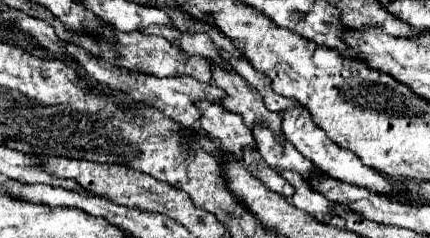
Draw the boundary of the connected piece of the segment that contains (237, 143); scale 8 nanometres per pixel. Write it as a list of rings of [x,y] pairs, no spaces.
[[[202,101],[198,103],[202,117],[200,123],[208,137],[218,139],[224,151],[234,153],[238,159],[242,157],[244,147],[256,149],[256,141],[252,137],[252,129],[242,123],[242,117],[230,111],[224,111],[220,105]]]

